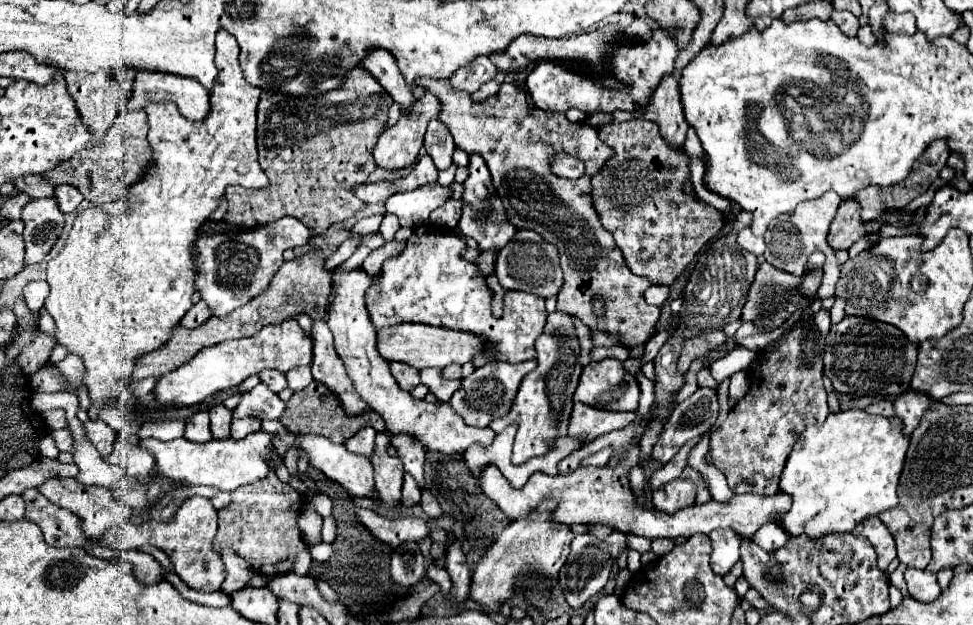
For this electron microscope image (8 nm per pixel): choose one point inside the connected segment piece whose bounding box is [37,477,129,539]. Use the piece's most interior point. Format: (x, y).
(98, 510)

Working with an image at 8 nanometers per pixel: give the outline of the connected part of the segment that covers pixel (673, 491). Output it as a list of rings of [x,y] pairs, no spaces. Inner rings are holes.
[[[675,479],[653,491],[653,507],[663,513],[677,513],[679,509],[693,505],[697,485],[691,479]]]

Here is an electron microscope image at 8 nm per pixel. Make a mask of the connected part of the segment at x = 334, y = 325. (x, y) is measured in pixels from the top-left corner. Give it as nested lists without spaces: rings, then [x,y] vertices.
[[[361,267],[349,273],[331,271],[333,283],[333,301],[327,307],[327,325],[335,337],[335,349],[343,363],[347,365],[347,373],[355,383],[357,393],[365,399],[373,411],[377,411],[391,433],[407,433],[415,435],[425,449],[439,451],[445,457],[461,457],[461,453],[473,445],[493,441],[495,433],[489,427],[469,427],[449,403],[427,403],[411,397],[411,393],[403,391],[393,375],[389,373],[389,363],[383,361],[375,349],[375,327],[369,319],[365,307],[365,291],[375,283],[374,277],[369,277]]]

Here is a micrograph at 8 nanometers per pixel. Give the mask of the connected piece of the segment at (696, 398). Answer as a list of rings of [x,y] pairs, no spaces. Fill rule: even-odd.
[[[697,389],[691,397],[677,403],[653,447],[653,459],[661,465],[669,463],[691,437],[703,435],[717,421],[717,411],[719,403],[713,389]]]

